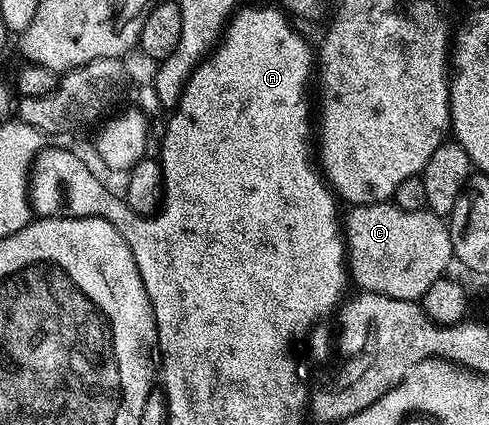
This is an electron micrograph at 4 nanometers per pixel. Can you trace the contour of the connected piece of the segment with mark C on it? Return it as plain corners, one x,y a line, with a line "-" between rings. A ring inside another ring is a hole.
388,200
385,202
374,202
372,206
351,206
349,212
351,212
351,215
348,216
346,215
345,218
345,238
346,241
349,243
349,276
350,279
355,282
357,285
359,285
358,289
360,291
369,293
369,294
380,294
381,296
389,296
393,300
405,300
406,302
414,302
416,300
421,300
425,296
425,292
429,292
429,288
433,284
433,280
437,280
438,278
444,277
448,273
447,270
447,265
452,265
453,262
453,244
451,243
451,227
448,225
446,221
440,215
438,214
432,214
430,210
418,210
417,212
405,212
404,210
401,209
400,206
395,205
394,201

